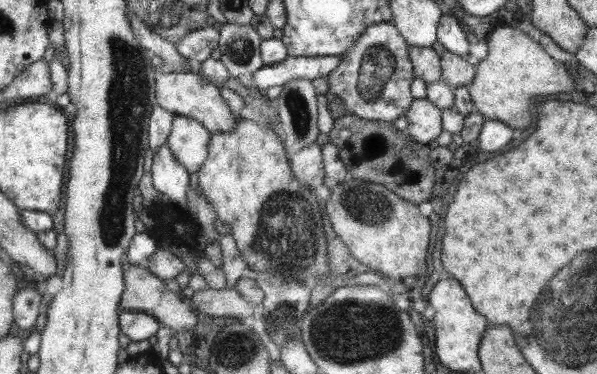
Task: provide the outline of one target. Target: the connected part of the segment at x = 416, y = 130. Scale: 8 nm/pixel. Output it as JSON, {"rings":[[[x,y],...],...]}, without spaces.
{"rings":[[[426,98],[414,99],[404,116],[407,121],[407,134],[418,143],[428,143],[442,131],[440,111]]]}

